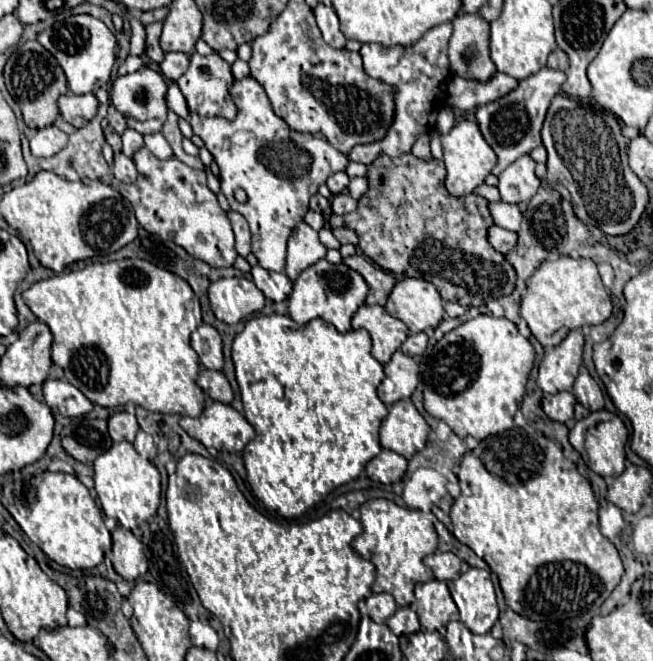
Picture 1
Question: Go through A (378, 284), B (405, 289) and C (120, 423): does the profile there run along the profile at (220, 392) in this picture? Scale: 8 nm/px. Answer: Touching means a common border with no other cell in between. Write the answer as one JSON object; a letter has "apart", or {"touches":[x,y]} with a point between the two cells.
{"A":"apart","B":"apart","C":"apart"}

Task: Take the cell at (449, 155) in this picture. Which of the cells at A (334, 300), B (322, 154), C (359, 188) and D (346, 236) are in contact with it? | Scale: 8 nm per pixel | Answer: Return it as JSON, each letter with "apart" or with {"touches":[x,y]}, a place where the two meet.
{"A":"apart","B":"apart","C":"apart","D":"apart"}

